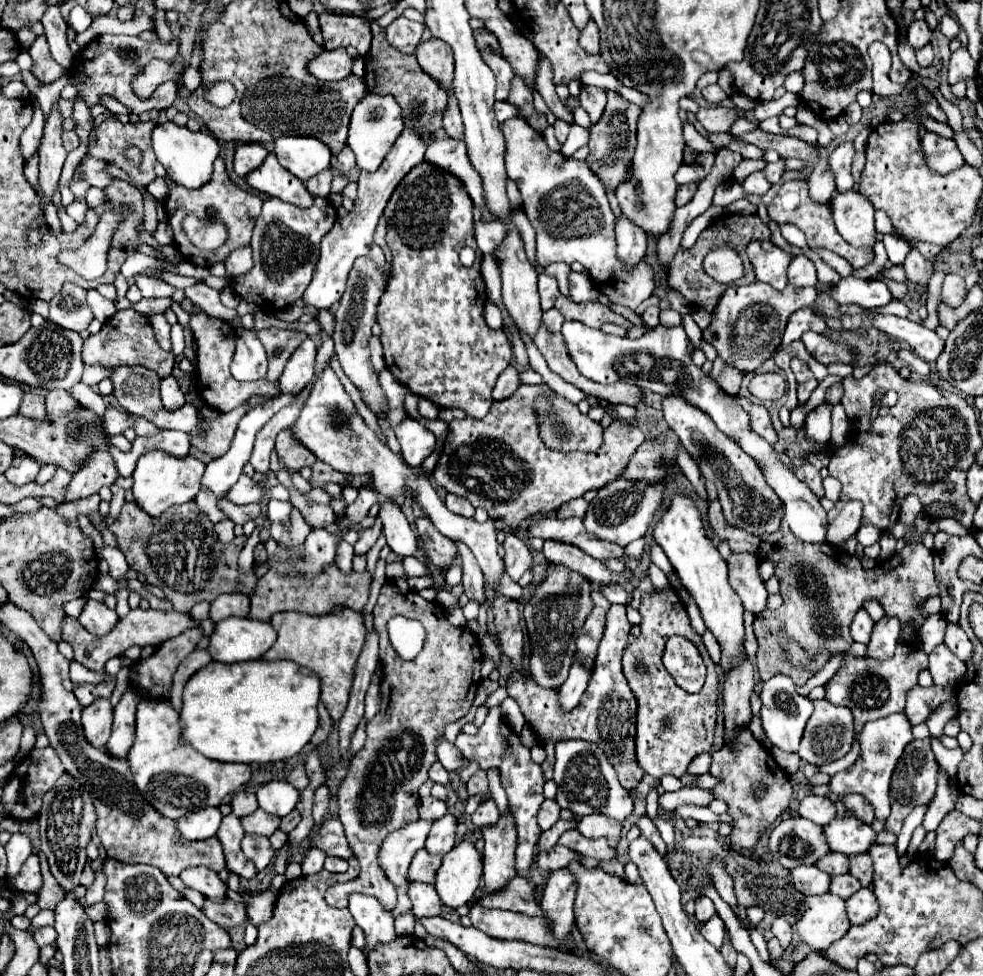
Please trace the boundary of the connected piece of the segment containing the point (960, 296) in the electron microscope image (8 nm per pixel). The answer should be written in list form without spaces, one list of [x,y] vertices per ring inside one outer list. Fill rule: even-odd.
[[[949,273],[945,275],[945,281],[943,281],[943,291],[941,291],[941,301],[949,307],[959,307],[963,303],[967,295],[967,289],[965,289],[965,281],[955,275],[955,273]]]

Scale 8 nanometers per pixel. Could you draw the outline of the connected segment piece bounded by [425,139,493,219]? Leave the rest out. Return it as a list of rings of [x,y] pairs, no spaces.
[[[443,139],[431,141],[425,151],[425,161],[453,173],[467,187],[473,203],[481,209],[481,219],[493,219],[489,211],[485,211],[485,195],[481,191],[481,175],[473,171],[473,163],[469,163],[465,141],[463,139]]]

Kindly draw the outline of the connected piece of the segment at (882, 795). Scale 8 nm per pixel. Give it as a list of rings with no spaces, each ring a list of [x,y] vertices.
[[[895,713],[895,715],[883,717],[883,719],[865,723],[865,727],[859,735],[859,741],[863,743],[863,755],[849,769],[845,769],[845,771],[831,777],[829,793],[839,795],[839,797],[859,793],[871,803],[875,817],[879,821],[885,821],[891,812],[889,800],[891,775],[893,775],[893,769],[895,769],[897,759],[901,757],[905,745],[909,741],[913,741],[911,725],[909,725],[909,721],[905,719],[903,713]]]

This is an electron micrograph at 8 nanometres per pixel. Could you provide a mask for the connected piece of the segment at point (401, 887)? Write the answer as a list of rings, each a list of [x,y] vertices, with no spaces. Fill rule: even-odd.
[[[417,819],[417,821],[409,823],[407,827],[389,833],[381,845],[379,865],[383,867],[385,875],[391,879],[391,883],[395,885],[397,895],[399,895],[399,903],[393,909],[395,917],[411,907],[411,901],[407,895],[407,869],[409,869],[413,855],[419,849],[423,849],[431,825],[433,825],[433,821]]]

